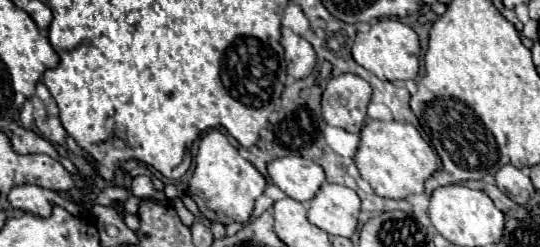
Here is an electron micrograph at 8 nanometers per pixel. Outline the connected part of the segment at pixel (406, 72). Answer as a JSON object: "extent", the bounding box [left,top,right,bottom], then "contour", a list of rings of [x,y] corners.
{"extent":[351,18,419,82],"contour":[[[381,18],[371,26],[369,32],[365,34],[357,32],[351,52],[357,64],[367,68],[381,80],[389,80],[389,82],[413,80],[419,72],[419,38],[411,26],[395,18]]]}

